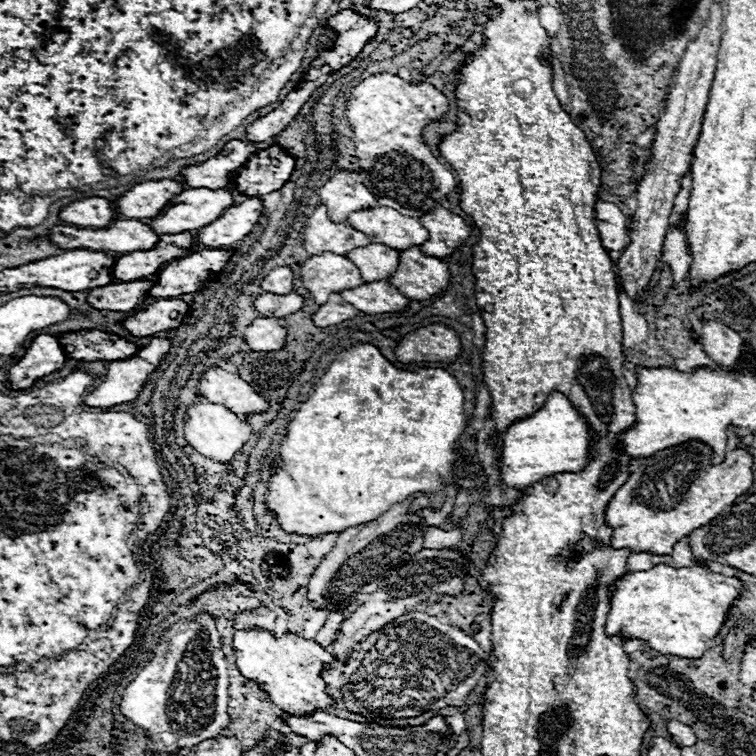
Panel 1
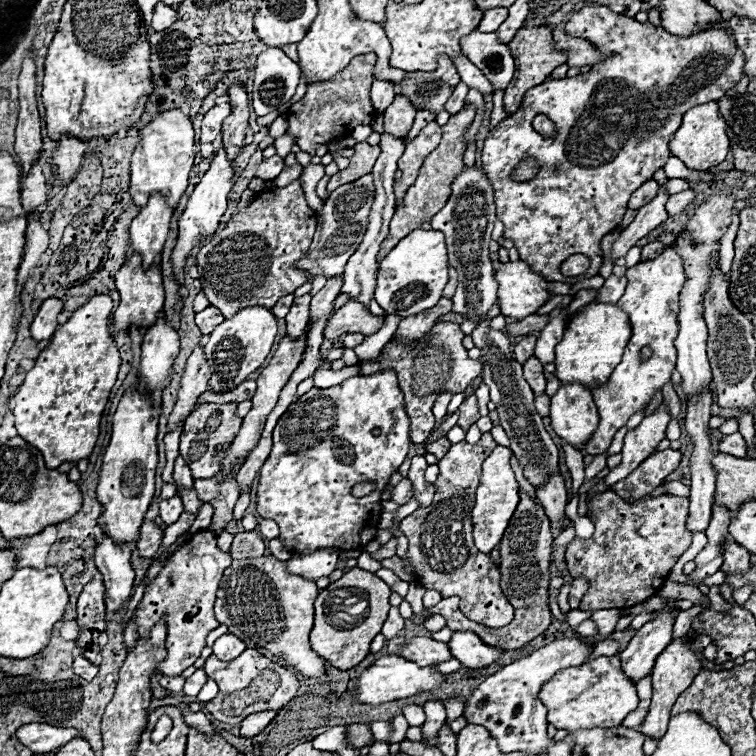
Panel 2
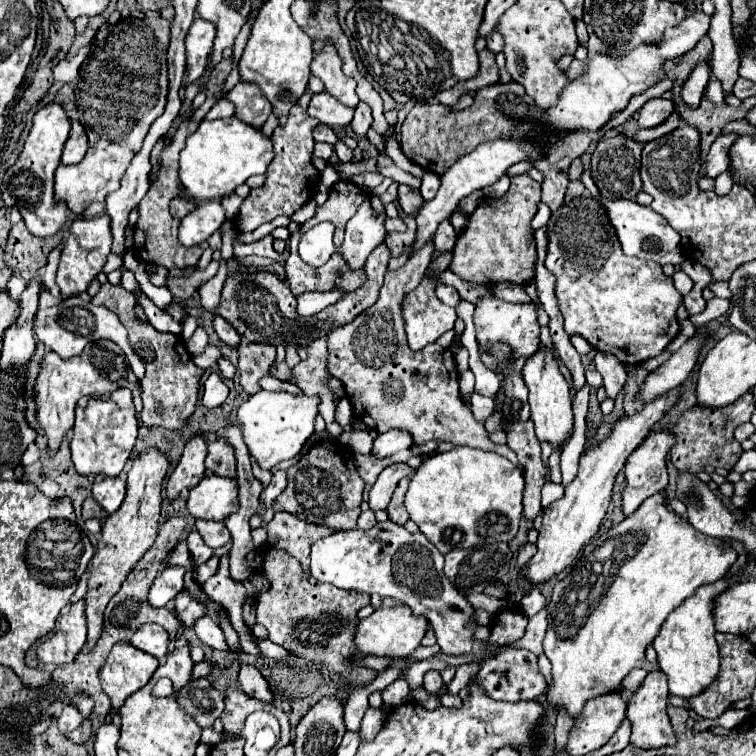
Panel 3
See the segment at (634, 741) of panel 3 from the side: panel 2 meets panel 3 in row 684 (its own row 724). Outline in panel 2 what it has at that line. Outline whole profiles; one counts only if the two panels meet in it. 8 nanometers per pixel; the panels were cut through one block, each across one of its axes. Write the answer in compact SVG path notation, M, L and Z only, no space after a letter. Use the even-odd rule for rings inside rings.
M676 640L664 648L664 652L656 658L656 664L652 670L652 690L654 690L652 704L650 704L646 720L638 728L644 736L654 738L654 740L660 740L664 736L666 726L670 722L670 710L672 710L672 704L676 702L676 696L680 696L680 692L684 692L684 688L688 688L688 684L692 684L692 676L696 676L696 672L700 672L700 668L702 668L700 654L694 654L690 650L688 642Z

